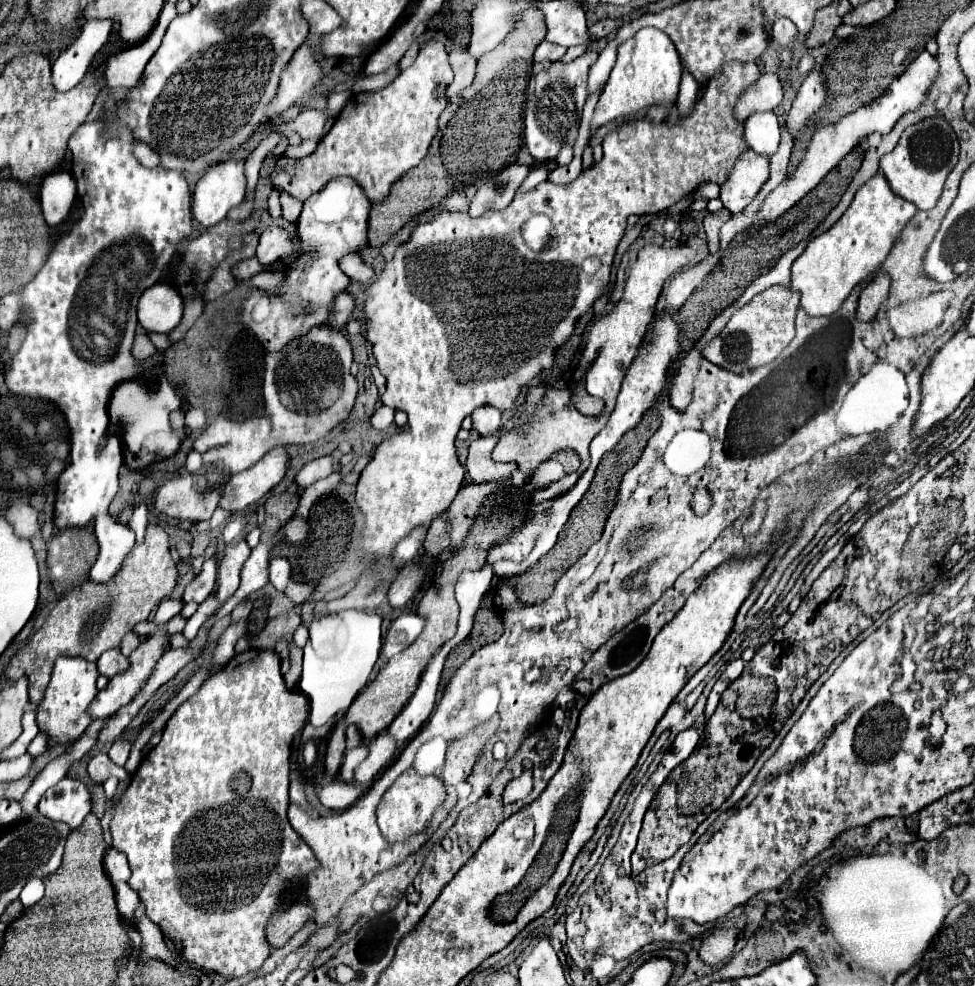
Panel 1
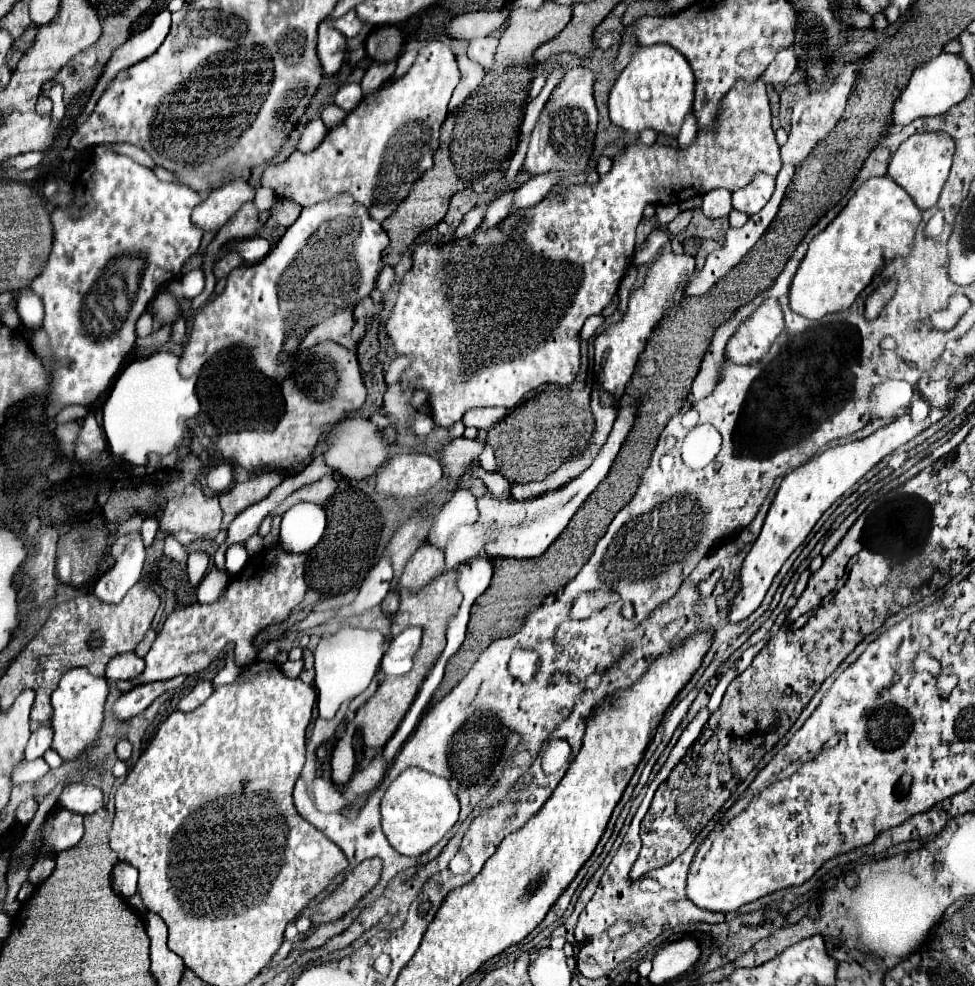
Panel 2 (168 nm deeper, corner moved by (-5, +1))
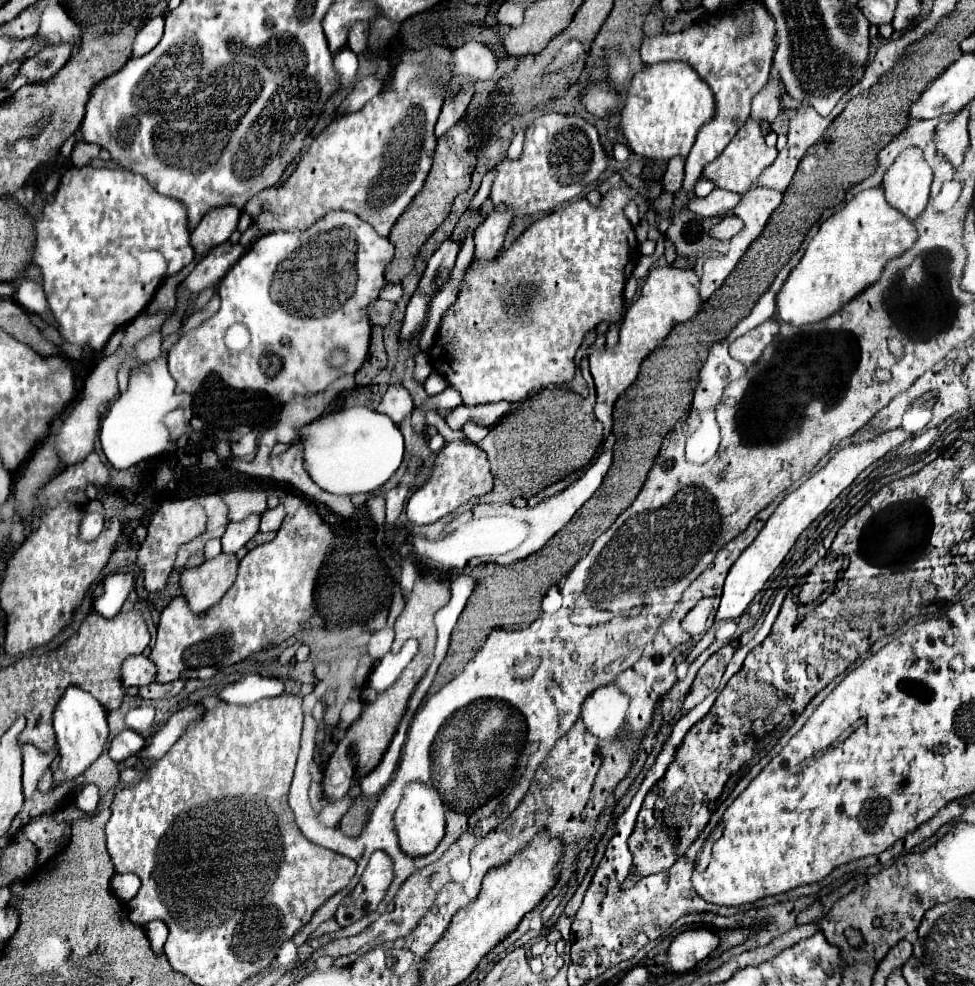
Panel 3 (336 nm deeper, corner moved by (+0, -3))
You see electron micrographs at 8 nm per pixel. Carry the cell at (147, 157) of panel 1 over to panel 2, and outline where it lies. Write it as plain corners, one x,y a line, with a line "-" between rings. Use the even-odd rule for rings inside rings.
113,144
111,148
113,148
113,152
117,152
117,154
125,154
125,156
129,156
131,160
135,160
135,162
139,162
139,164
143,164
143,166
155,168
151,156
149,156
145,150
137,148
137,146
131,146
131,144

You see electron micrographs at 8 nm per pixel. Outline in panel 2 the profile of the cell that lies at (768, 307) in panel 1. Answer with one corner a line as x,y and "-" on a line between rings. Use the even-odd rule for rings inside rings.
765,300
757,312
745,320
727,344
727,360
735,364
753,364
771,348
783,332
785,320
777,300

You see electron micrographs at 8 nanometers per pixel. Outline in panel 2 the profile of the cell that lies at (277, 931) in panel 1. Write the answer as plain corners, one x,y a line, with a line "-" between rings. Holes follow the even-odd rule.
371,858
361,862
353,872
347,874
347,880
319,906
317,912
311,914
313,924
325,924
343,918
347,912
353,910
353,906
373,890
373,886
381,878
381,860

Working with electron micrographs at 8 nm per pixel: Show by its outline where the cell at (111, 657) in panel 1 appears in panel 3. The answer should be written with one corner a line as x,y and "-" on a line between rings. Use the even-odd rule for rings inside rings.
140,654
140,656
128,656
128,660
124,660
120,668
120,674
124,686
144,686
154,682
156,668
148,656

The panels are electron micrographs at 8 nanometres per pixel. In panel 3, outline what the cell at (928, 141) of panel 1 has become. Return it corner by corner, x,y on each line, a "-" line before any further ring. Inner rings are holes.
910,146
900,152
898,160
886,170
882,188
886,200
900,210
908,220
916,220
928,204
932,186
932,168
922,156
922,150

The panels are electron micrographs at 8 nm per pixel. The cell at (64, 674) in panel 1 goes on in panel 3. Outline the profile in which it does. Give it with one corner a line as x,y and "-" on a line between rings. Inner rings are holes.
68,686
62,698
54,708
54,732
56,732
56,748
60,754
58,770
54,770
54,786
80,776
104,750
108,738
108,724
106,724
106,710
104,706
90,694
84,692
80,686

